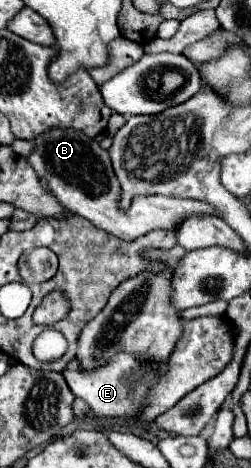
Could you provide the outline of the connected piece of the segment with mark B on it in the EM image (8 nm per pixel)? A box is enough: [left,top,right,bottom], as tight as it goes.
[28,128,218,240]

